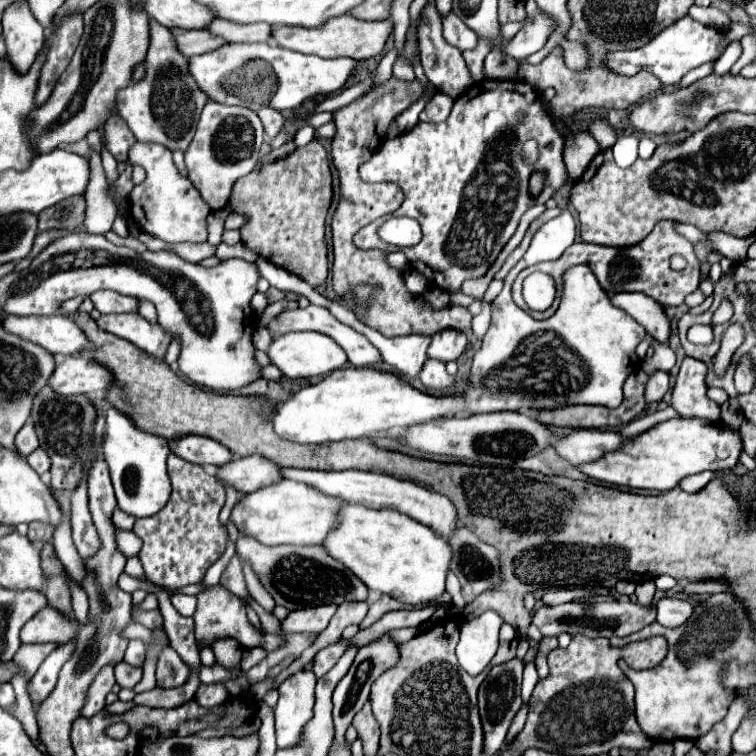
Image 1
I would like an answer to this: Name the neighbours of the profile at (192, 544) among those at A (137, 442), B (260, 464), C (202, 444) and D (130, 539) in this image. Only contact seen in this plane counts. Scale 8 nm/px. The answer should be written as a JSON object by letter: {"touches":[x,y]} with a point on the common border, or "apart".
{"A":{"touches":[170,491]},"B":{"touches":[217,478]},"C":{"touches":[186,459]},"D":{"touches":[141,541]}}

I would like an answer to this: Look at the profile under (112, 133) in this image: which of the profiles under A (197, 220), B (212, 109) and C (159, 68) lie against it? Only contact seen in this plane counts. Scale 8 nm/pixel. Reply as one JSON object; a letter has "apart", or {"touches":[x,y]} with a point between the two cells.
{"A":{"touches":[128,150]},"B":"apart","C":{"touches":[126,125]}}

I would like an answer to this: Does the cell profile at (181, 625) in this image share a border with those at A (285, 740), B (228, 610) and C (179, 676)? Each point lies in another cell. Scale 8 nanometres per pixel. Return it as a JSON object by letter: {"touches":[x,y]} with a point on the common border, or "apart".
{"A":"apart","B":{"touches":[194,631]},"C":{"touches":[181,659]}}

